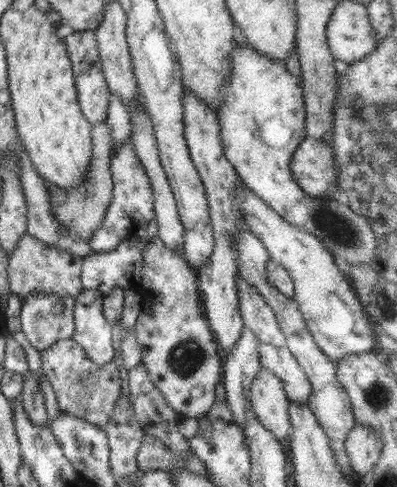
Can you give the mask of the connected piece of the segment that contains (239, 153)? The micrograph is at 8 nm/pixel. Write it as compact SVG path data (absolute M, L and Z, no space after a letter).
M247 42L234 48L230 61L232 69L222 88L216 117L223 152L242 182L285 221L314 234L331 254L334 252L349 264L373 266L379 238L368 219L333 199L307 194L292 177L291 157L306 138L301 78L289 73L281 61L264 57Z

